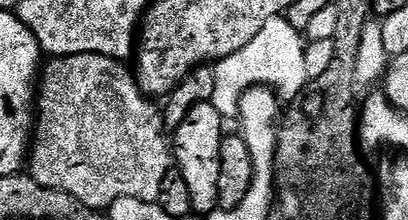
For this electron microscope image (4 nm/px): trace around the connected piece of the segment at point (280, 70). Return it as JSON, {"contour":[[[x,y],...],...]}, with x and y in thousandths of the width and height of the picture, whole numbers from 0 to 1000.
{"contour":[[[674,73],[632,136],[632,155],[583,245],[527,277],[525,427],[515,468],[551,536],[576,532],[588,500],[588,450],[618,400],[640,391],[674,409],[699,459],[713,464],[745,409],[757,355],[750,336],[750,182],[721,136],[696,73]]]}

